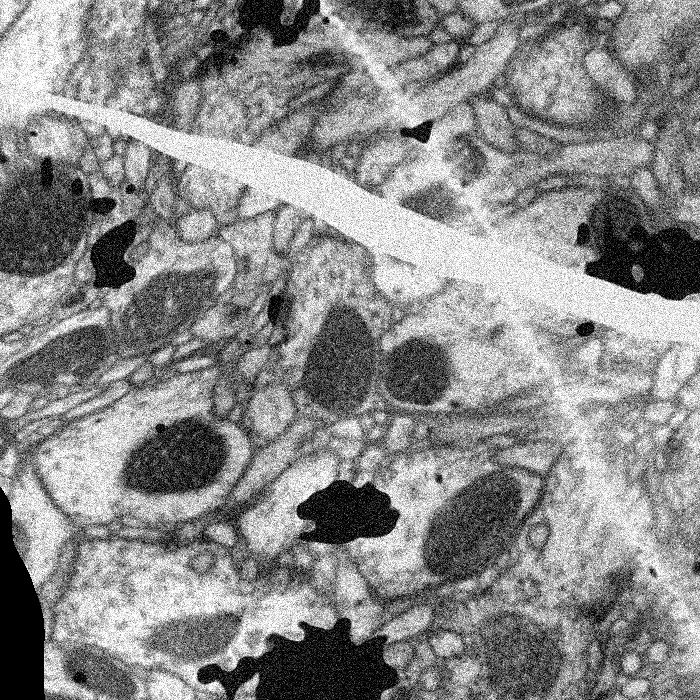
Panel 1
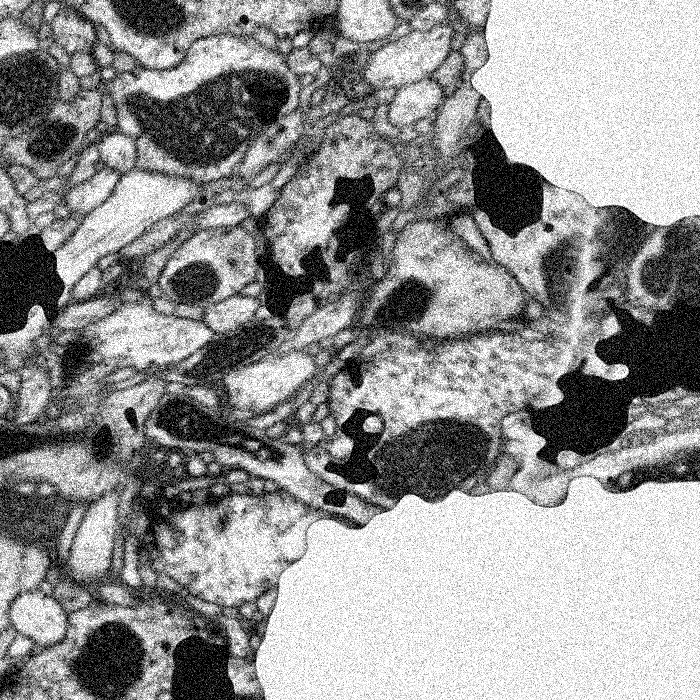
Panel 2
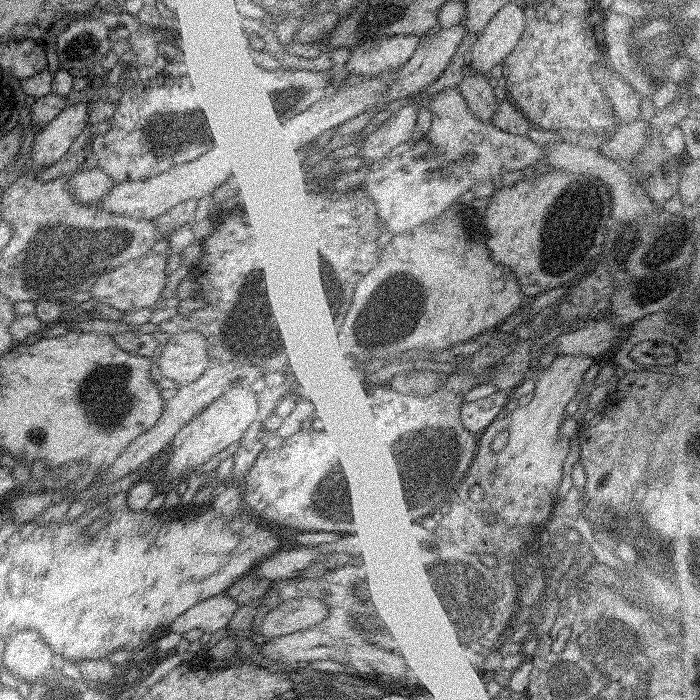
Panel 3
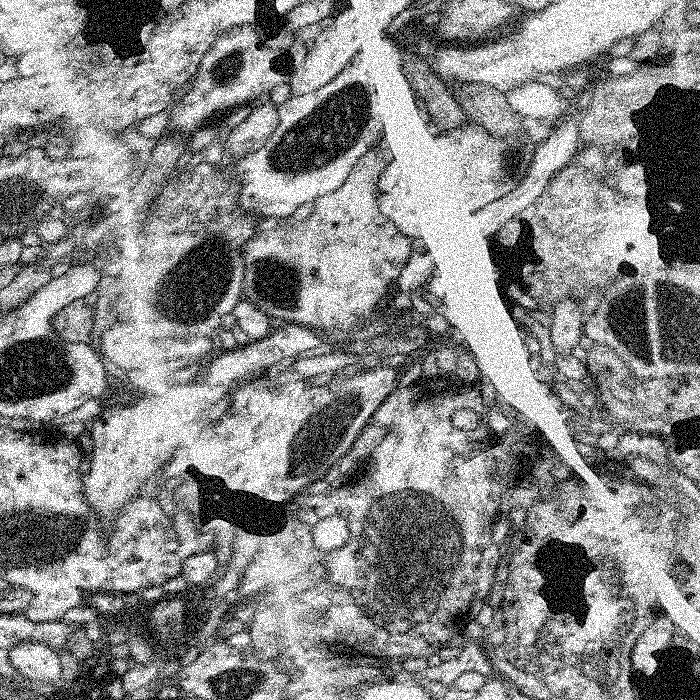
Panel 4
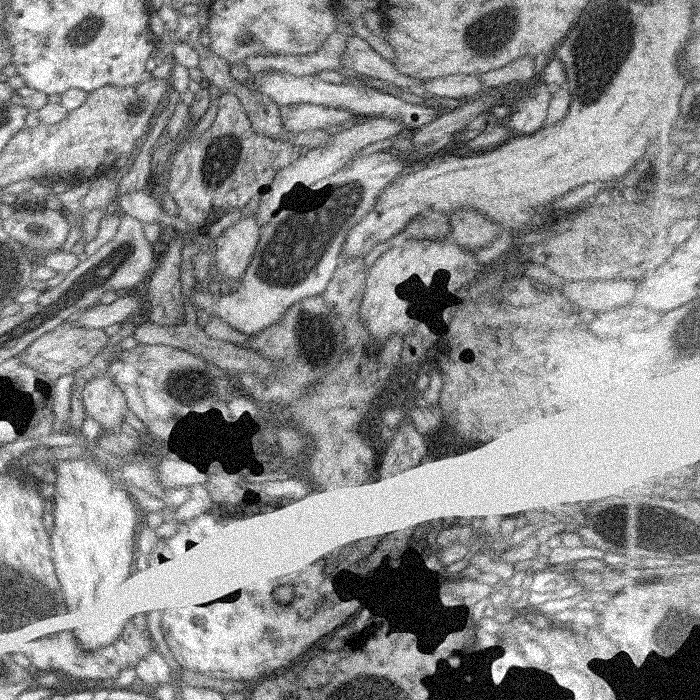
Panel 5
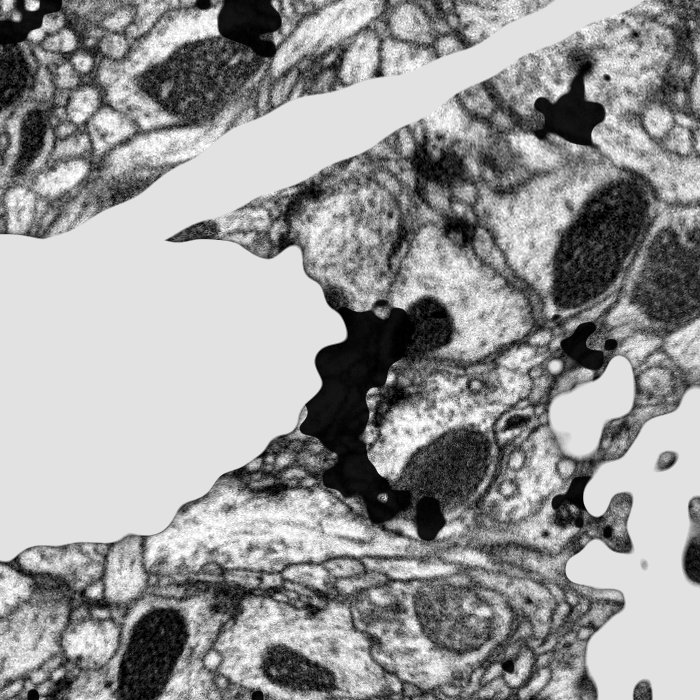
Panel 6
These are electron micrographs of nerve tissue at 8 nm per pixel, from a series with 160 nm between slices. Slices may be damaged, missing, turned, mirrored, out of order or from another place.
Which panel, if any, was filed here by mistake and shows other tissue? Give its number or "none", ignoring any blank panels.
none

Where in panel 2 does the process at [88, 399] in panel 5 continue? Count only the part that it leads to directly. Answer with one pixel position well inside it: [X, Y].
[227, 316]

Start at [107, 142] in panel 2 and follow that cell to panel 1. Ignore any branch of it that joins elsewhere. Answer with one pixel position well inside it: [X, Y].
[195, 226]

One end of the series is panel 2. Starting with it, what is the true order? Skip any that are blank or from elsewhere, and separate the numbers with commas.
2, 6, 3, 1, 4, 5

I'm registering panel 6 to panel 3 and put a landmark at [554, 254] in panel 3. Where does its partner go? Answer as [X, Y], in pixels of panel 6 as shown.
[572, 282]

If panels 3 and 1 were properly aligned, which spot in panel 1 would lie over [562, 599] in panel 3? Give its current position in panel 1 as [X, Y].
[628, 657]

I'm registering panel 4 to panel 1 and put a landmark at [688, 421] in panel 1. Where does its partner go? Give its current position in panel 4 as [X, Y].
[592, 346]

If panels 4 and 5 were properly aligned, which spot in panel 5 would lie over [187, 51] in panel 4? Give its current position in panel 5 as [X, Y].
[195, 125]

